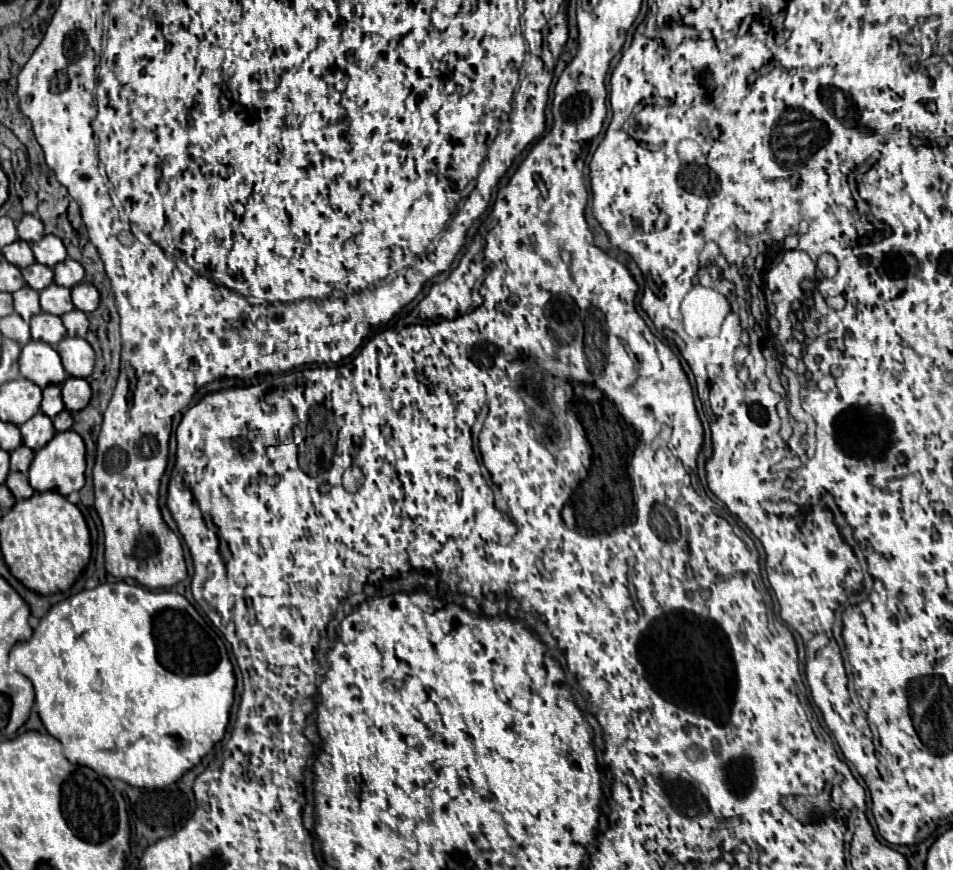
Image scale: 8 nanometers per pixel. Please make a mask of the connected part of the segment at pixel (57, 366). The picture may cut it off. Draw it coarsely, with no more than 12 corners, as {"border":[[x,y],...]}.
{"border":[[29,340],[19,372],[41,388],[67,378],[49,344]]}

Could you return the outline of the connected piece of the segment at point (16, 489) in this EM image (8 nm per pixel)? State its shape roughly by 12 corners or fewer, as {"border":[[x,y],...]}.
{"border":[[11,472],[7,488],[17,500],[25,500],[33,494],[27,474]]}

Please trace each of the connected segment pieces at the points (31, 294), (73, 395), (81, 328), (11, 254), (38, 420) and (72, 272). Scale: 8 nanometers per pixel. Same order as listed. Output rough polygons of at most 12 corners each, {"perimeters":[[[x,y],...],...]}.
{"perimeters":[[[29,286],[13,292],[15,312],[25,322],[41,312],[39,292]],[[65,380],[63,402],[69,412],[89,404],[87,380]],[[71,310],[61,316],[67,336],[85,336],[87,314]],[[23,240],[5,246],[3,258],[17,268],[35,262],[31,246]],[[41,412],[21,424],[23,444],[33,452],[55,436],[51,418]],[[65,258],[53,268],[55,284],[73,288],[83,280],[83,266]]]}

